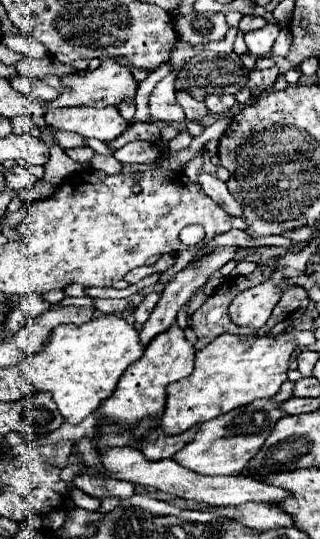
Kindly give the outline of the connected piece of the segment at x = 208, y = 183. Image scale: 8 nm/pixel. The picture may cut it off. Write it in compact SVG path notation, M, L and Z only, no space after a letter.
M202 172L200 178L198 178L198 182L200 182L200 186L204 188L204 192L206 192L212 200L216 200L216 204L220 204L230 216L244 218L242 206L240 206L240 204L236 202L236 198L228 192L228 188L226 188L226 184L224 184L222 180L218 180L218 178L212 176L212 174Z

